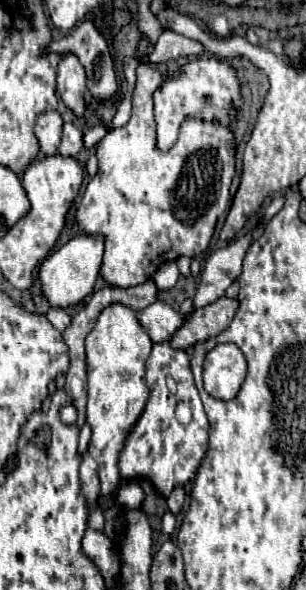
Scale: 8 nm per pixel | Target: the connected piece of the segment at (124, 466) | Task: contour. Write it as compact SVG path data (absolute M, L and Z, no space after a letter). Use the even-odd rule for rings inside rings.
M170 342L154 344L152 354L146 360L146 384L150 388L150 398L134 428L126 436L124 448L118 458L118 468L122 478L148 478L156 486L156 490L162 492L162 496L170 496L176 486L184 486L194 480L194 474L206 456L208 418L194 386L188 354L174 350ZM168 382L172 384L174 394L170 392ZM178 398L180 402L184 400L192 410L190 424L178 424L178 418L174 414Z

